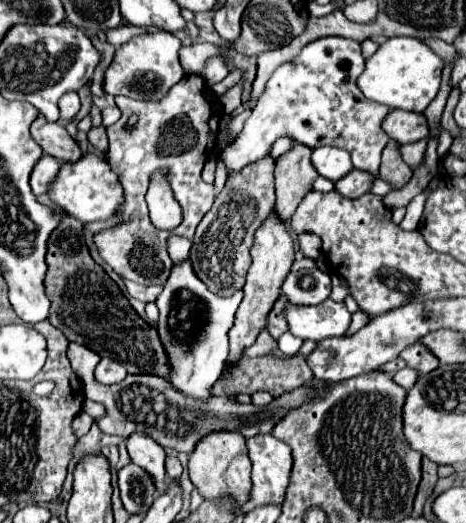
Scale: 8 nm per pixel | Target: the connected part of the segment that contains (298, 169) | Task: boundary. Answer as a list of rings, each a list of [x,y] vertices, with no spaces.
[[[294,143],[294,149],[282,155],[276,163],[276,205],[274,213],[288,221],[296,207],[300,205],[302,197],[312,191],[312,179],[318,177],[318,171],[312,167],[310,161],[312,149]]]

